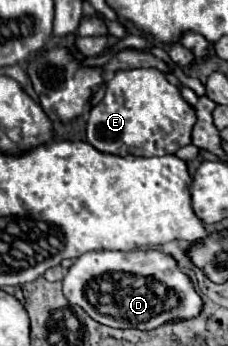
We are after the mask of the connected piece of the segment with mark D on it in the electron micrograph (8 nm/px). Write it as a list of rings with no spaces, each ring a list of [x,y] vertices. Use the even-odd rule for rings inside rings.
[[[158,250],[86,252],[70,266],[62,284],[64,284],[64,296],[70,304],[80,306],[92,320],[110,328],[120,328],[120,330],[126,330],[126,328],[154,330],[170,322],[184,322],[190,318],[198,318],[198,314],[202,314],[204,310],[204,300],[196,292],[194,282],[178,268],[178,262],[170,254],[164,254]]]

